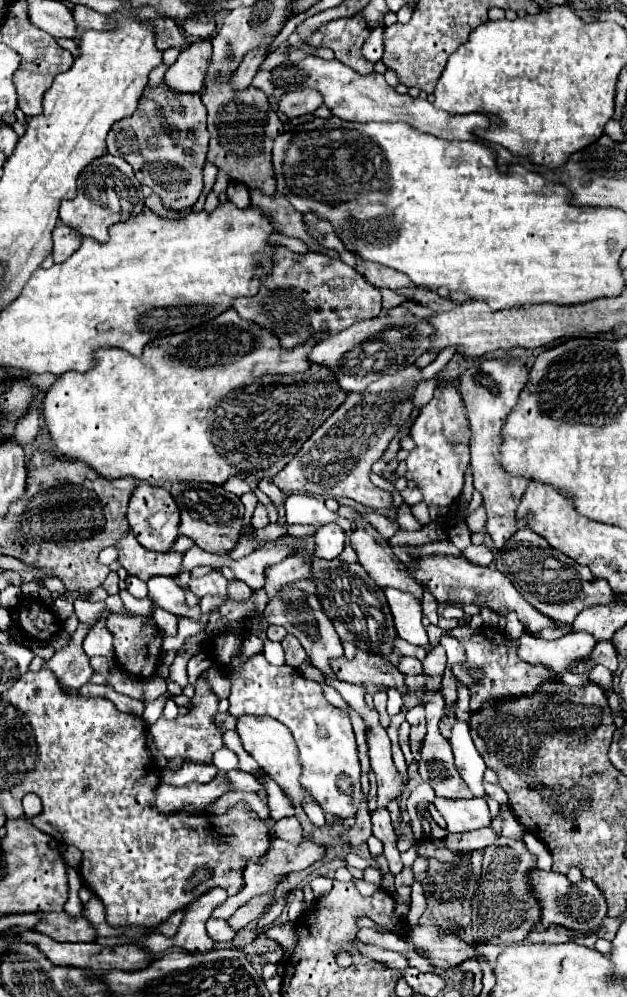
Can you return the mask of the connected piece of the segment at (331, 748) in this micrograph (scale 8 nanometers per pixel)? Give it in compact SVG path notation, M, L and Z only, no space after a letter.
M238 626L238 628L228 628L216 636L212 636L212 660L222 666L226 670L226 678L232 684L230 690L230 714L236 718L242 716L270 716L276 718L278 722L282 722L294 736L298 752L300 752L300 764L304 768L302 772L302 786L314 796L314 800L324 808L324 812L328 816L340 816L340 818L348 818L354 816L358 810L358 802L362 798L362 790L360 790L360 762L358 762L358 752L356 752L356 740L354 740L354 732L350 726L350 718L346 712L334 708L322 694L322 686L314 680L306 680L304 676L300 676L300 672L292 666L272 666L266 662L264 654L252 654L250 658L244 658L244 630L246 626Z

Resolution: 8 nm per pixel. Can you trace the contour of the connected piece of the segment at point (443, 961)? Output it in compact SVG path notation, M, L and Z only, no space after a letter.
M416 926L408 932L416 948L424 950L424 958L436 968L452 968L468 958L476 958L476 950L452 934L440 934L438 926Z

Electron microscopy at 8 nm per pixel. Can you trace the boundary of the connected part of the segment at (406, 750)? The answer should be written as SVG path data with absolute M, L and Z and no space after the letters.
M404 721L398 729L399 745L404 754L404 758L405 758L407 765L410 765L415 760L411 753L409 741L408 741L410 729L411 729L411 726L407 721Z

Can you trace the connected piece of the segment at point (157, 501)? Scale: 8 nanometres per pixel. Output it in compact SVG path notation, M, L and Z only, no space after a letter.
M142 482L134 488L126 512L130 532L136 536L136 540L154 552L168 552L174 540L178 538L178 506L172 498L172 494L166 488L154 488L154 486L142 486Z

